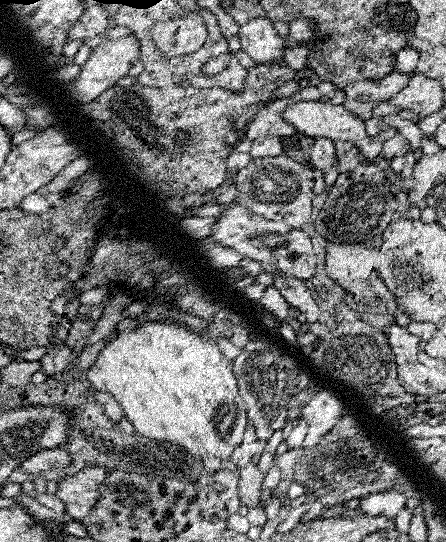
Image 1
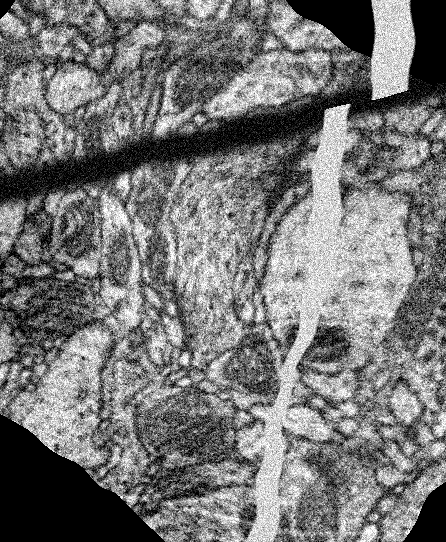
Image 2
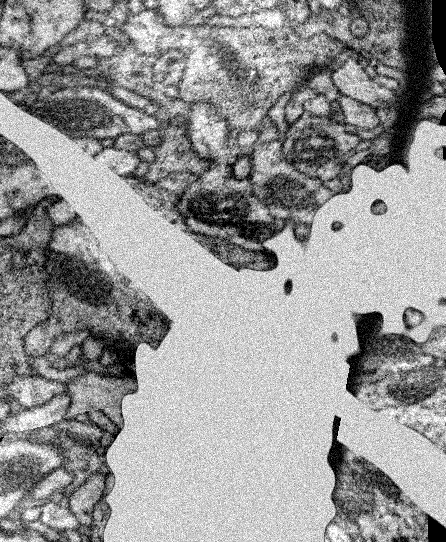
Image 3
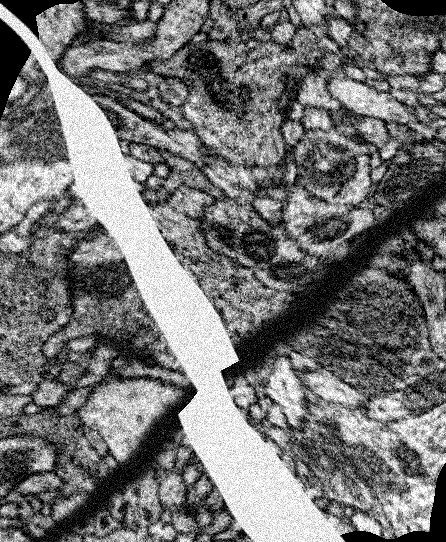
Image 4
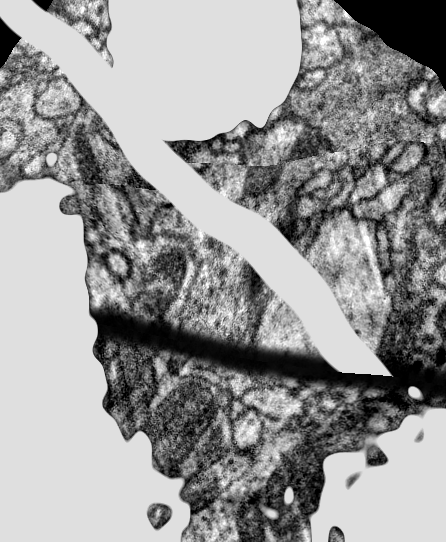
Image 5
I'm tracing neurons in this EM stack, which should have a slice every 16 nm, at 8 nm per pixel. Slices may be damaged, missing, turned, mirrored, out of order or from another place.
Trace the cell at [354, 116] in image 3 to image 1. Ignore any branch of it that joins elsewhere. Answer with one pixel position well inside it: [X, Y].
[322, 151]

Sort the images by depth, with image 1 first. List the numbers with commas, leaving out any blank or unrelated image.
1, 4, 2, 5, 3

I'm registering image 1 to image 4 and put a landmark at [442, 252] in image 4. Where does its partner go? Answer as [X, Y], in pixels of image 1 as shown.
[420, 317]

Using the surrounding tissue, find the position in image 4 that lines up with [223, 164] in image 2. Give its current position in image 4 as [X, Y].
[194, 265]

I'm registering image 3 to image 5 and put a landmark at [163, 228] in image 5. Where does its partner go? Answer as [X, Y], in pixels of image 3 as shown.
[186, 183]

